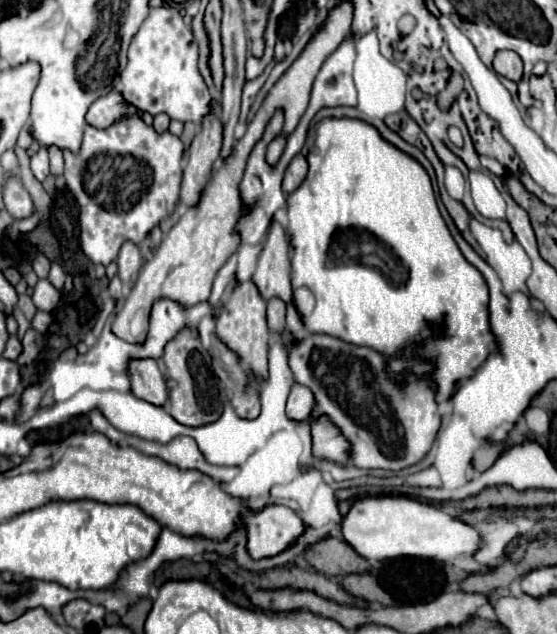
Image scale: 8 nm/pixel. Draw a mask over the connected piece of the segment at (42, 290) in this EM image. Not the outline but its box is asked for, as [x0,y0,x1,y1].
[37,279,59,311]

